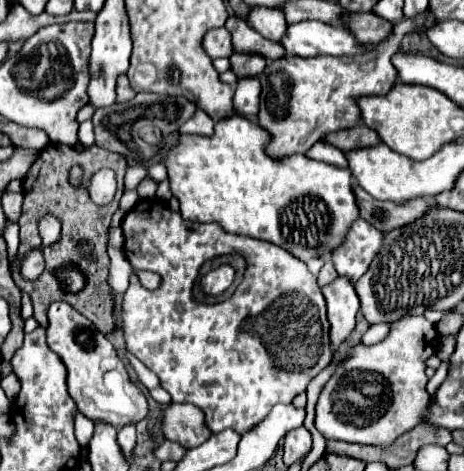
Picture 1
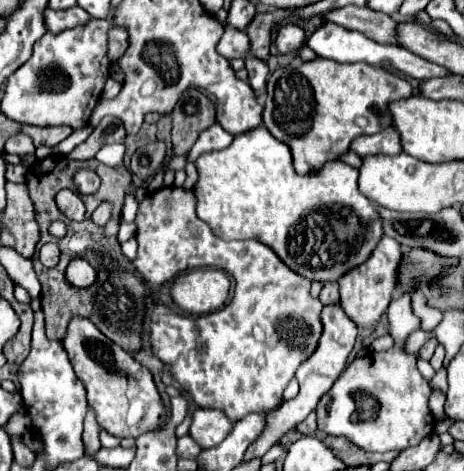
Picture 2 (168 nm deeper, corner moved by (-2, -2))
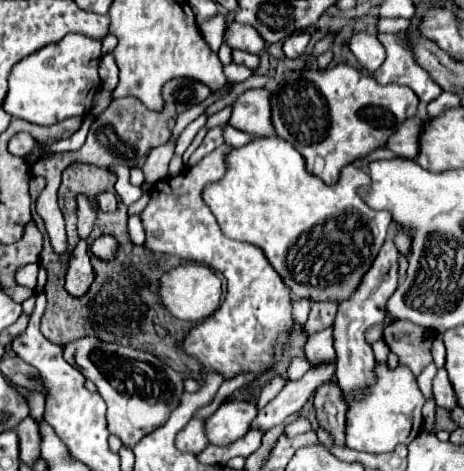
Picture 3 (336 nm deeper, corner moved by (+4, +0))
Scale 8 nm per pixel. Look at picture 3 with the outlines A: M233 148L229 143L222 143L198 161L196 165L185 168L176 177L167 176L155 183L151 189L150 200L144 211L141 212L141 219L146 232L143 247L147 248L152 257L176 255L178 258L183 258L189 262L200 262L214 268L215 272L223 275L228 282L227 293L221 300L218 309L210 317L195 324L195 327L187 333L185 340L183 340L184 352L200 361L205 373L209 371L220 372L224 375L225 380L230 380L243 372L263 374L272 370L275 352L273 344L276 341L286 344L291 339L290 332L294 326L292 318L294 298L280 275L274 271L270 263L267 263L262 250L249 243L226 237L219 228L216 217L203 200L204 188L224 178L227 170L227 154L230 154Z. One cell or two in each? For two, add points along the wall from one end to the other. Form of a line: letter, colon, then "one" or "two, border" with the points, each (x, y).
A: one

